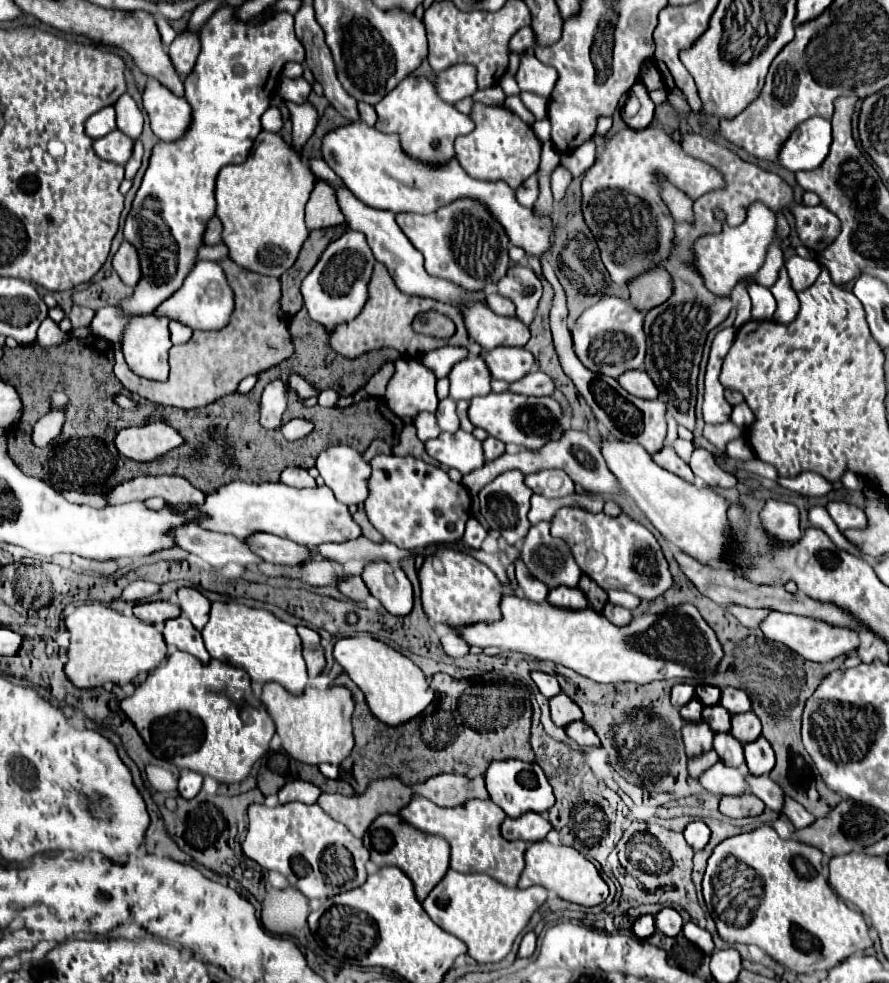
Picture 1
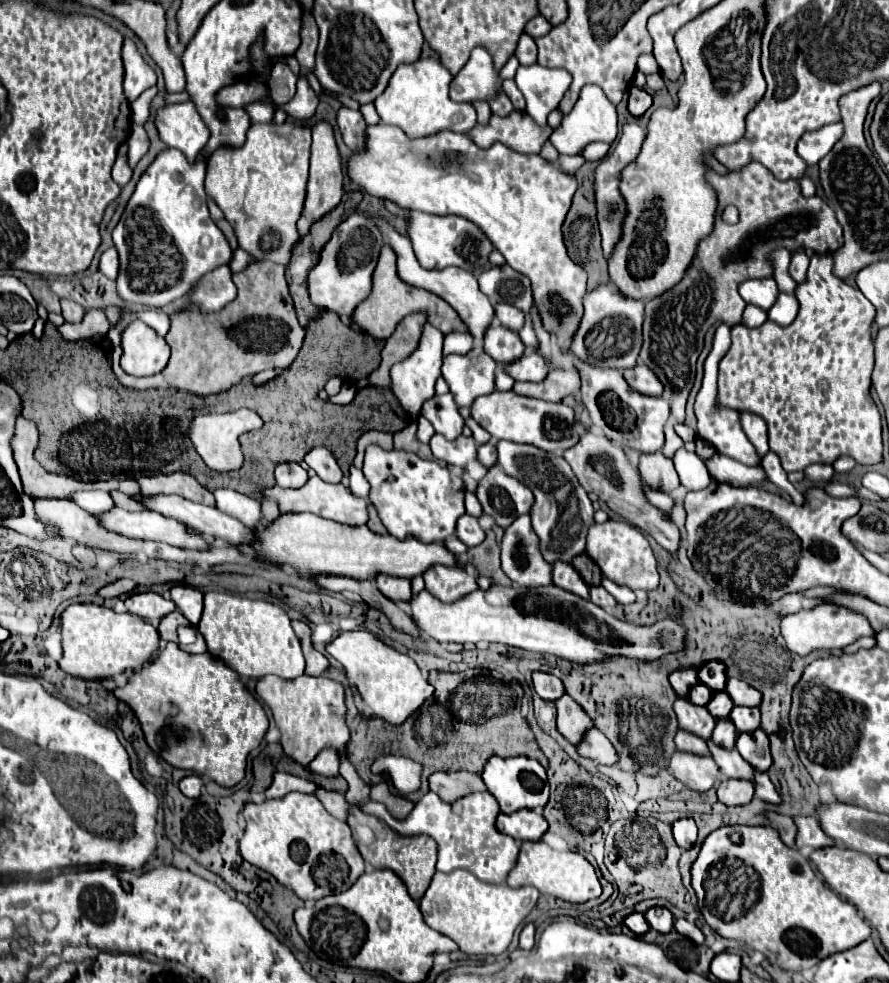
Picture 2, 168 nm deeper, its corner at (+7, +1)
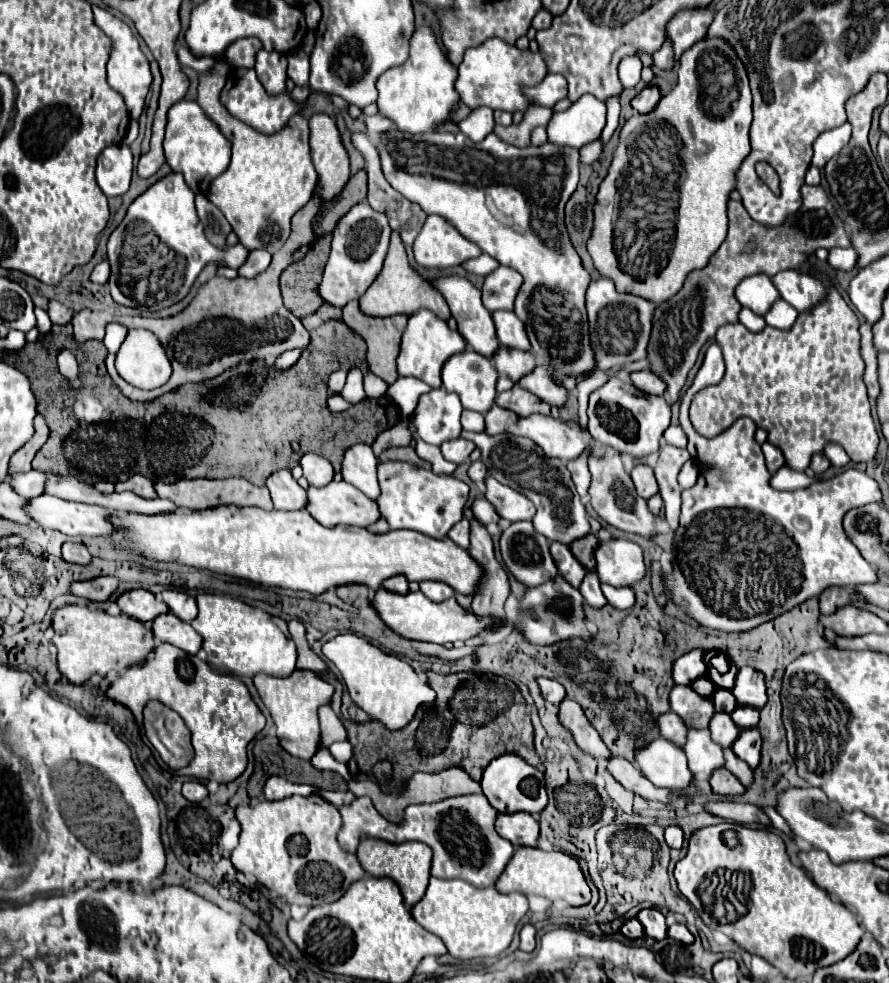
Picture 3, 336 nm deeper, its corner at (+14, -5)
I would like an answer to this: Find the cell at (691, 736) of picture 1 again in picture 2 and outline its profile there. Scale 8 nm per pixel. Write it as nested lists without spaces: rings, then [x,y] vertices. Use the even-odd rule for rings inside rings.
[[[677,698],[675,714],[679,718],[679,728],[693,732],[695,736],[705,738],[705,740],[711,738],[717,720],[709,714],[709,710],[705,706],[695,706],[689,702],[689,698]]]

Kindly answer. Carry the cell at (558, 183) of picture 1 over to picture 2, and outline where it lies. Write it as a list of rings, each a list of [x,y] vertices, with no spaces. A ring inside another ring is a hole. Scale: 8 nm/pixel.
[[[559,156],[559,160],[557,160],[557,164],[559,164],[565,172],[569,172],[569,174],[573,174],[575,170],[579,170],[585,162],[587,162],[587,160],[585,160],[583,156]]]

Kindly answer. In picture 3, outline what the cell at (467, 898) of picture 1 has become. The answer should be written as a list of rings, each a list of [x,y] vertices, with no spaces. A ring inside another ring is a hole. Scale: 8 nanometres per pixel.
[[[430,878],[424,898],[412,908],[414,920],[436,934],[458,960],[480,956],[500,956],[512,942],[516,924],[528,912],[524,894],[500,894],[494,886],[476,888],[464,880]]]

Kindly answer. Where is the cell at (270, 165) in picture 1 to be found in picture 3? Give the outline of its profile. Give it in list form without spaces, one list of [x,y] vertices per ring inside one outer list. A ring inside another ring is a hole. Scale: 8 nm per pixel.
[[[216,62],[214,72],[200,76],[198,86],[200,108],[232,144],[230,166],[212,180],[208,200],[226,216],[244,248],[262,248],[274,254],[282,248],[290,234],[290,218],[312,198],[316,186],[316,170],[312,168],[308,148],[308,120],[296,114],[272,136],[248,128],[240,120],[232,118],[218,100],[220,82],[226,82],[228,72],[228,62]]]

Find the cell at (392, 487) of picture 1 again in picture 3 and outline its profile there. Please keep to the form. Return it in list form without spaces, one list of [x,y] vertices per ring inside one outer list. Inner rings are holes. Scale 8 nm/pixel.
[[[394,460],[378,464],[378,484],[382,492],[376,498],[376,504],[390,530],[404,528],[422,532],[430,538],[446,538],[448,530],[464,518],[462,510],[468,498],[468,486],[454,476],[436,474],[412,462]]]

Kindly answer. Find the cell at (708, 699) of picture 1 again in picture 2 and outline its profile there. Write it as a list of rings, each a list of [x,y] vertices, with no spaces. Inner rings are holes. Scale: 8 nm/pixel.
[[[709,660],[707,664],[703,664],[699,668],[699,680],[709,686],[713,692],[721,692],[725,682],[727,682],[727,676],[725,676],[725,664],[719,662],[719,660]]]

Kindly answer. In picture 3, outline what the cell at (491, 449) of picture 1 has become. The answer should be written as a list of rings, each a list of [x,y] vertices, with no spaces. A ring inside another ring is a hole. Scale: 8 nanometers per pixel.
[[[480,460],[472,462],[470,464],[470,470],[468,470],[468,476],[482,488],[484,486],[484,478],[486,478],[486,466]]]

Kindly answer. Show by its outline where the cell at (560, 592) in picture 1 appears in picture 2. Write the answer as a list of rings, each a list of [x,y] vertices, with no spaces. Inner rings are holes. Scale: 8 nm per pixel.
[[[555,562],[553,564],[553,584],[561,586],[581,598],[589,598],[589,588],[579,576],[579,572],[571,566],[571,562]]]

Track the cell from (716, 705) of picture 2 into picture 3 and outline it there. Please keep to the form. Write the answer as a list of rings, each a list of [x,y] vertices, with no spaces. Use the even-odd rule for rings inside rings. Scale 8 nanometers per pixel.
[[[716,690],[714,694],[712,694],[712,702],[714,702],[714,708],[716,708],[716,712],[734,712],[736,710],[736,698],[732,696],[732,692],[730,690]]]

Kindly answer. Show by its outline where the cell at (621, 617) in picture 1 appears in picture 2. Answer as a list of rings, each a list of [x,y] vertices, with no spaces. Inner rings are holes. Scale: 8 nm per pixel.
[[[591,586],[589,592],[591,592],[591,602],[595,602],[597,606],[601,606],[603,610],[611,612],[611,610],[617,606],[615,598],[613,598],[613,596],[603,588],[603,586]]]

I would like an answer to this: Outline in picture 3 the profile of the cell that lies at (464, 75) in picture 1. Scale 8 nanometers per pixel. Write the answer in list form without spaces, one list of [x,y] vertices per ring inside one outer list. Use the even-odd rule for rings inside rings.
[[[490,38],[480,46],[468,48],[464,54],[462,64],[458,66],[458,78],[456,78],[456,92],[460,94],[460,100],[468,108],[488,106],[492,110],[526,110],[528,100],[524,100],[520,88],[526,84],[538,84],[542,76],[546,76],[546,64],[542,56],[530,50],[518,50],[516,46],[504,44],[502,40]]]

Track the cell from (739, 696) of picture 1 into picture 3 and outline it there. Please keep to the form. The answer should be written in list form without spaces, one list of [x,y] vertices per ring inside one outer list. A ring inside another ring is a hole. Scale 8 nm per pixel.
[[[750,666],[740,668],[736,674],[732,694],[738,702],[738,706],[752,706],[752,708],[760,710],[768,700],[766,688],[764,688],[764,676],[760,676],[760,672],[752,670]]]

